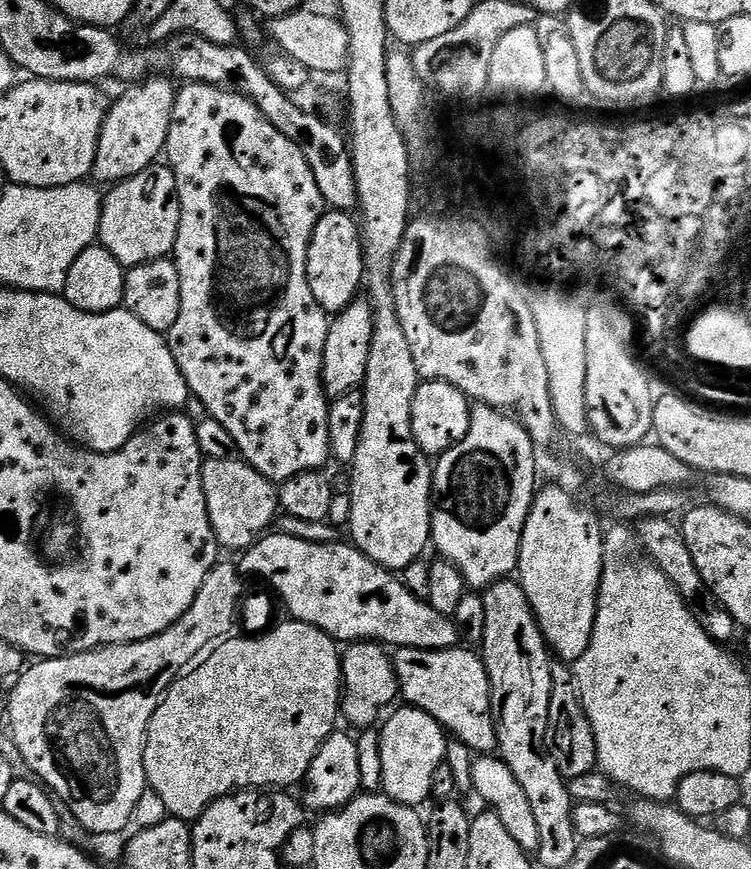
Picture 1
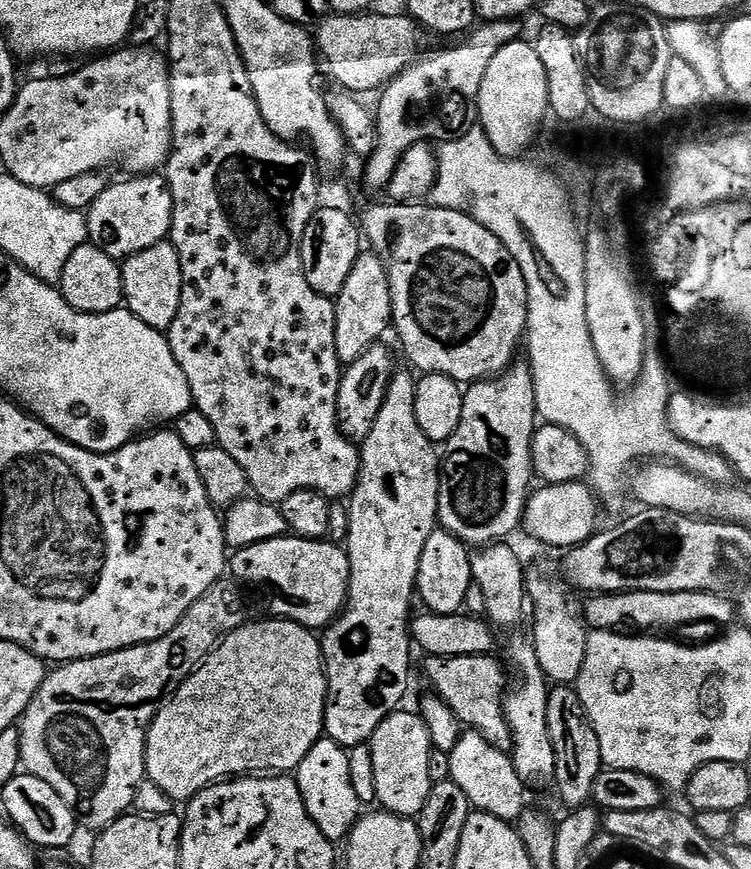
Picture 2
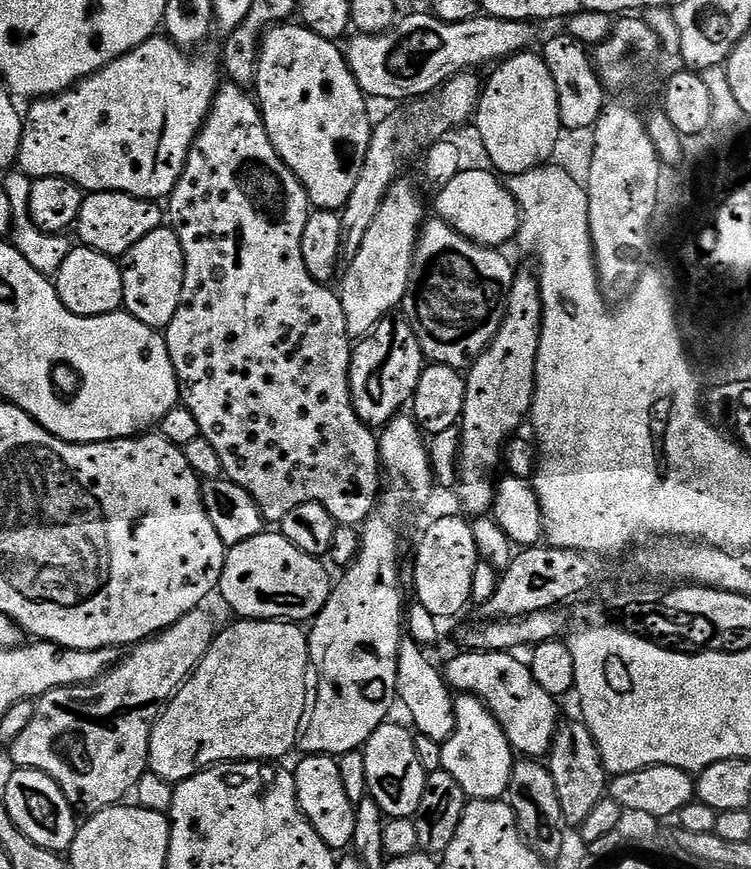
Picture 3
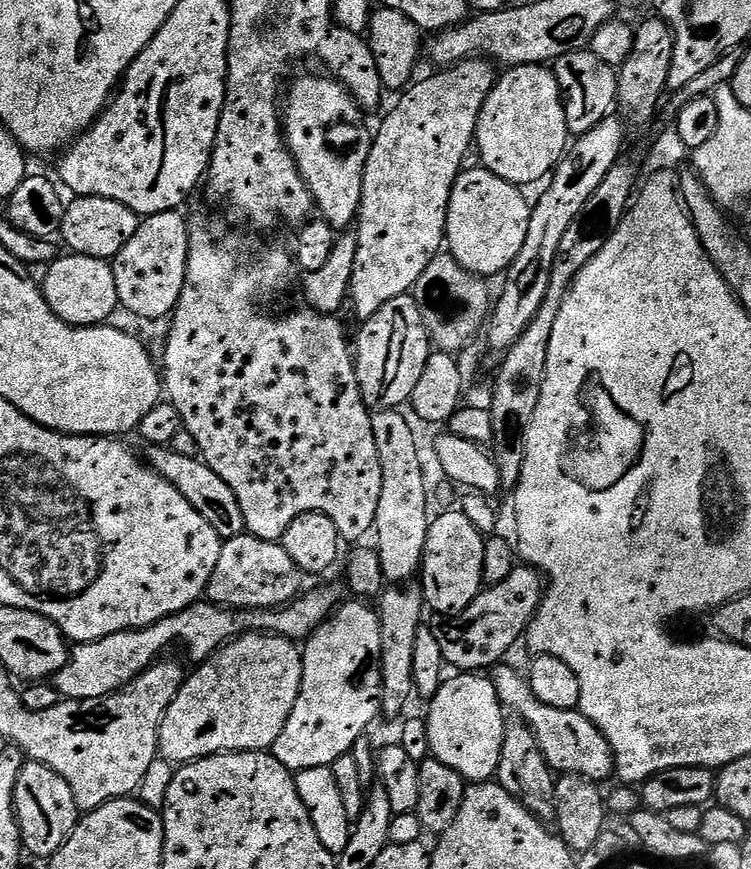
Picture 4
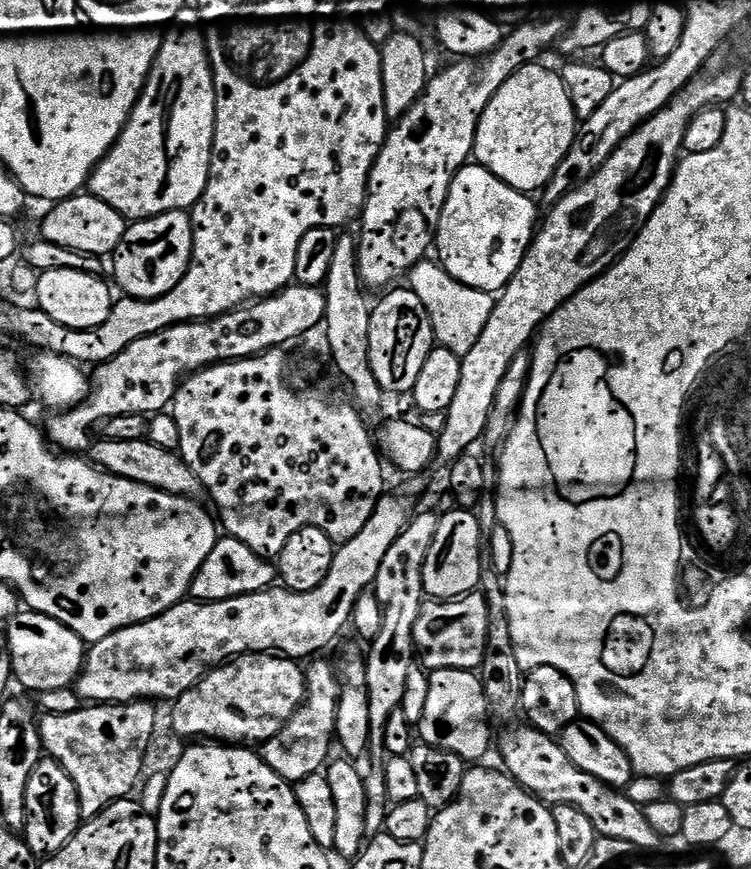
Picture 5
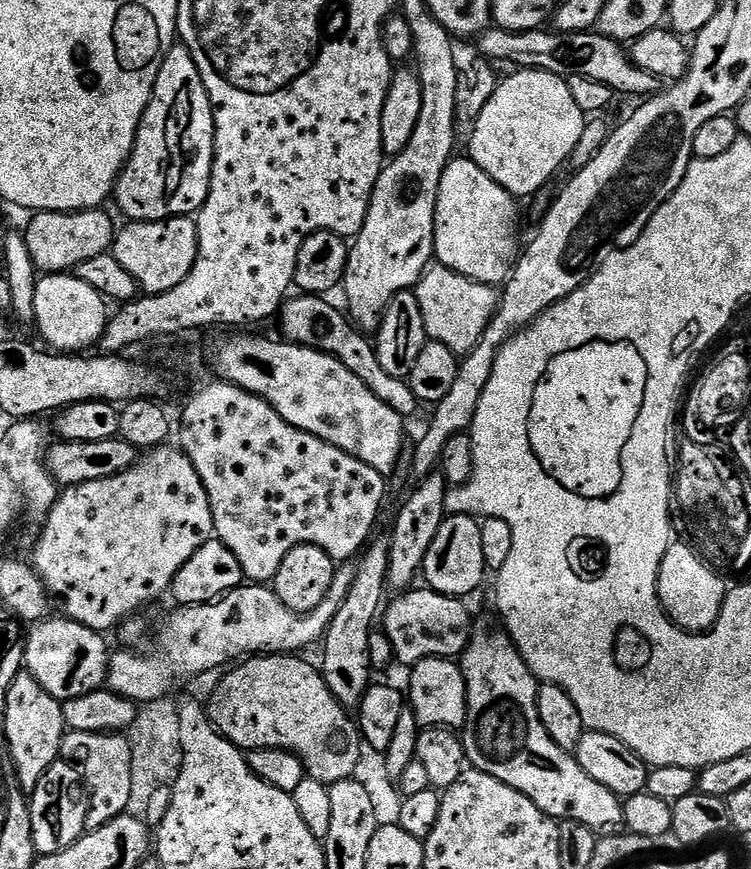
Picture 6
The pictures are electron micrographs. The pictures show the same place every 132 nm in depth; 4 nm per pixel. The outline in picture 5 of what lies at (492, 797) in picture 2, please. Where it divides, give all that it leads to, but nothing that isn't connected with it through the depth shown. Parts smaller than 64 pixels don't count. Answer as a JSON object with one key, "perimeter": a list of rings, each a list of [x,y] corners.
{"perimeter":[[[438,668],[435,669],[428,677],[428,693],[426,694],[426,710],[422,710],[422,718],[418,725],[418,736],[421,741],[435,748],[442,750],[450,750],[452,754],[458,754],[458,758],[462,758],[466,762],[480,762],[484,755],[488,752],[488,747],[492,744],[492,728],[488,725],[490,721],[490,709],[488,706],[488,699],[484,693],[484,681],[480,679],[475,671],[467,672],[466,670],[454,670],[453,668]]]}

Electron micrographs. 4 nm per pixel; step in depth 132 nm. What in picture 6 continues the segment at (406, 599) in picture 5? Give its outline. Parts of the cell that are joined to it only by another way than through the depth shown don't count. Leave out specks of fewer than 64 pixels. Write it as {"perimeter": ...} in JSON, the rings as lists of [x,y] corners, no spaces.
{"perimeter":[[[437,470],[419,481],[420,485],[413,490],[408,501],[400,508],[396,516],[396,525],[390,531],[390,566],[388,567],[388,588],[396,594],[403,594],[417,583],[421,575],[424,559],[430,550],[430,542],[438,534],[442,522],[446,518],[444,503],[449,490],[449,483],[444,473]]]}

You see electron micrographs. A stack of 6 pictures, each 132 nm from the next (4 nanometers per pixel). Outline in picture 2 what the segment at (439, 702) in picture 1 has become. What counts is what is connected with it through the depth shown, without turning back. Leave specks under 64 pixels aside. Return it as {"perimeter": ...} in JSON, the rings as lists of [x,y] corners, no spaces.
{"perimeter":[[[495,655],[486,656],[428,656],[425,659],[424,672],[432,683],[431,691],[440,697],[440,700],[453,711],[461,725],[467,726],[471,731],[482,734],[490,746],[498,750],[511,753],[512,735],[508,723],[504,720],[504,693],[506,691],[506,668],[503,663],[495,660]]]}

